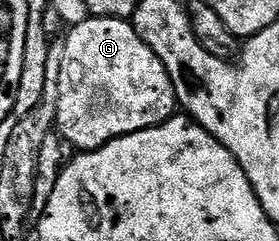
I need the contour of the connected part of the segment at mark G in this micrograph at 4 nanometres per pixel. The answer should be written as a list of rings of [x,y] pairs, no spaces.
[[[90,16],[88,21],[72,26],[64,34],[63,67],[59,67],[59,111],[56,132],[74,150],[102,149],[109,141],[161,125],[174,116],[177,96],[163,63],[143,43],[128,20]]]

